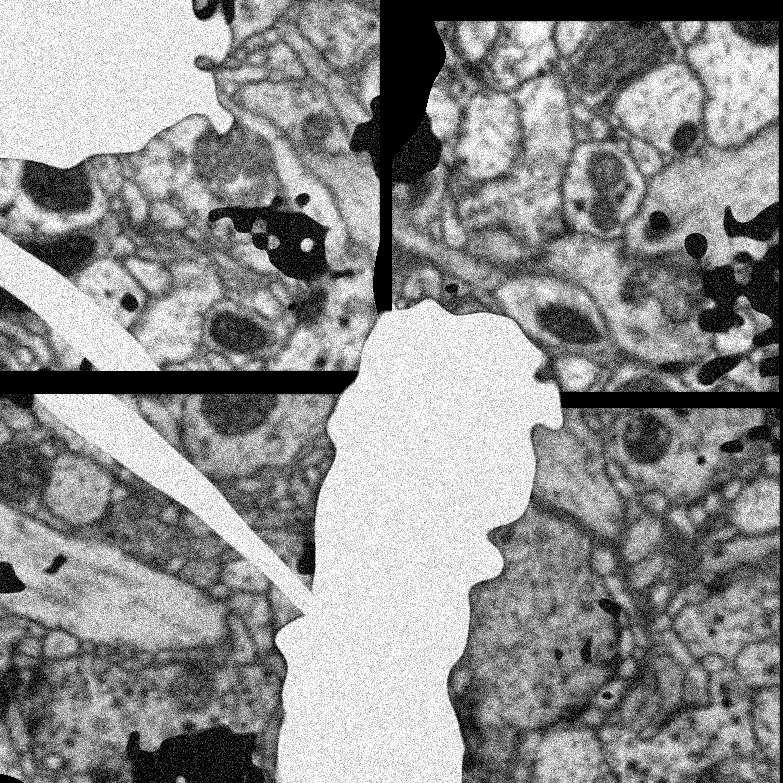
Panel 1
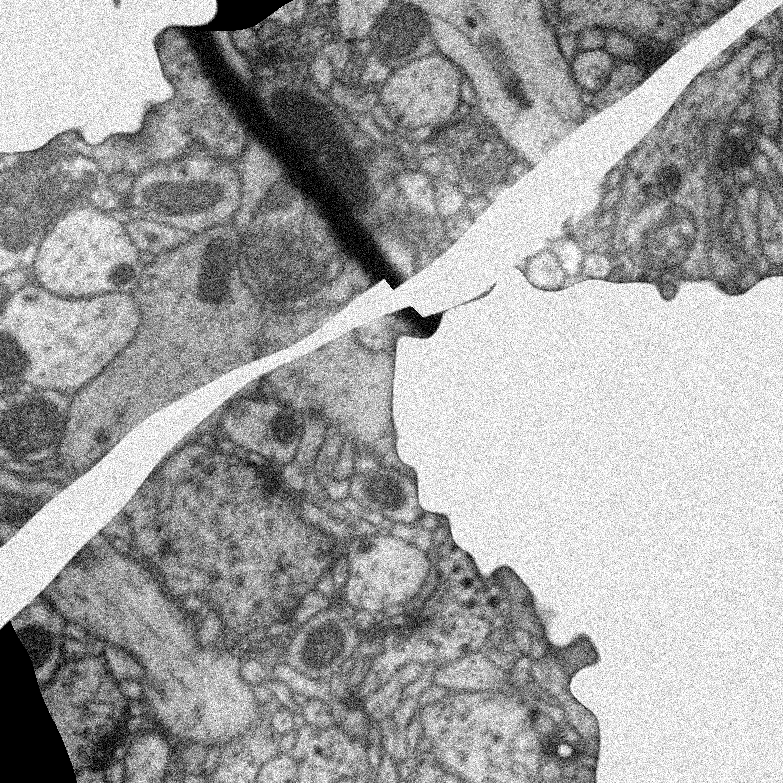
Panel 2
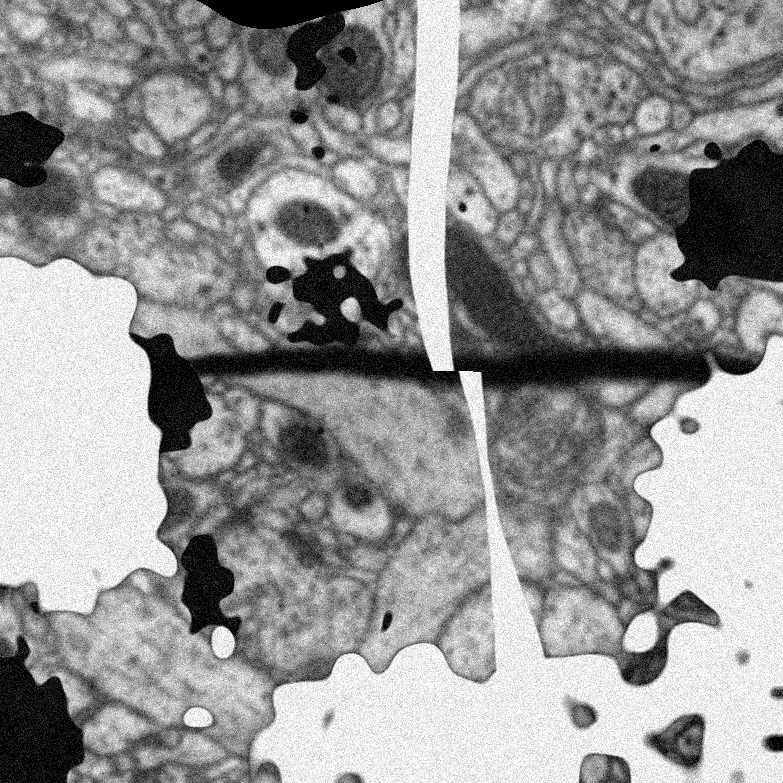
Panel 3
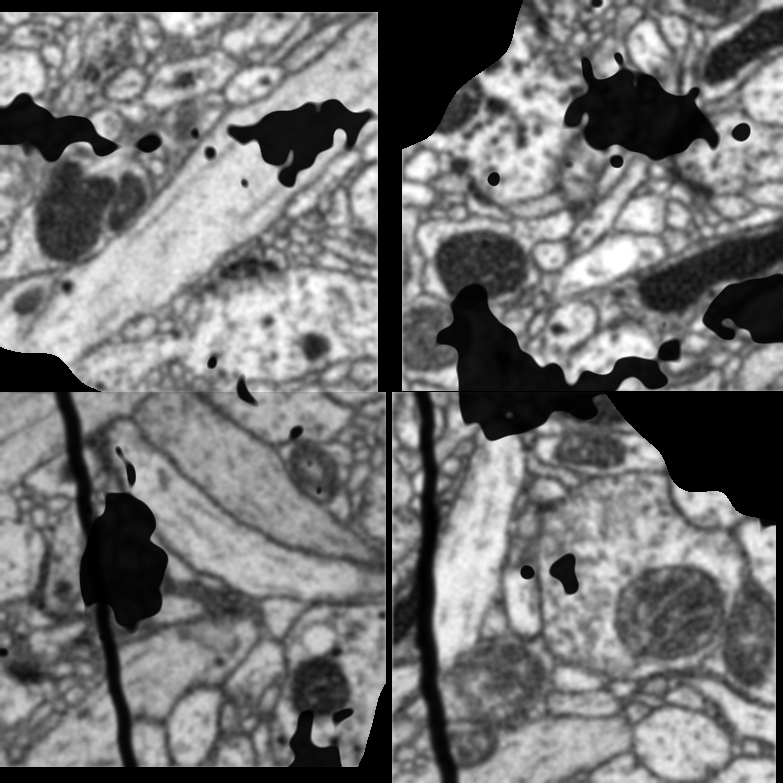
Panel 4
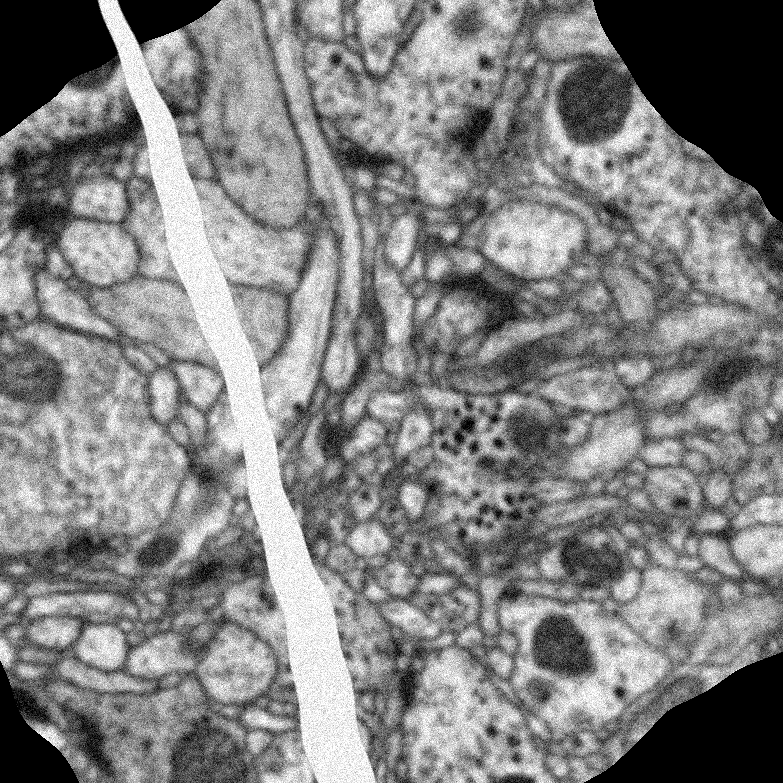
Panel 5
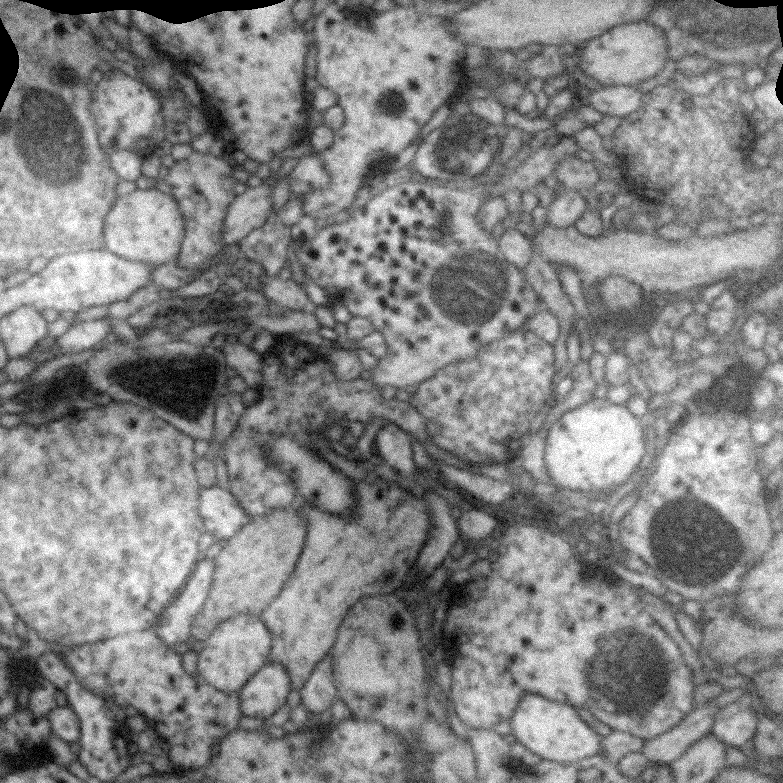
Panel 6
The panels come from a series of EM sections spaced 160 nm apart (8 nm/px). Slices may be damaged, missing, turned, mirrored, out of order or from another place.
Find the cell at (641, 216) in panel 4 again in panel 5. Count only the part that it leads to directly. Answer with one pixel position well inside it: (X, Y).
(402, 614)

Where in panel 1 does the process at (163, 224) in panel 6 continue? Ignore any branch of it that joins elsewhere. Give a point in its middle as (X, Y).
(74, 489)

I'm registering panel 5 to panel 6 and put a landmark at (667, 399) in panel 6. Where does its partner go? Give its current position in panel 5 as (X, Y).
(639, 238)

